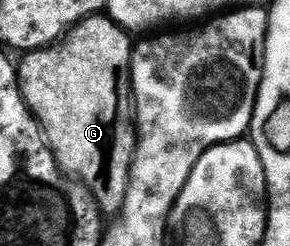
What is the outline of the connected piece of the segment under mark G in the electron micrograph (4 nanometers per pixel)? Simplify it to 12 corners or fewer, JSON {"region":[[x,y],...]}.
{"region":[[84,18],[19,59],[62,170],[124,207],[138,127],[129,31]]}

